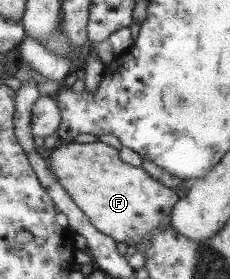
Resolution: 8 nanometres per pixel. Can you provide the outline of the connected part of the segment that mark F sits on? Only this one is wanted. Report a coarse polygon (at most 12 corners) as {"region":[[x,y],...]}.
{"region":[[97,139],[48,165],[100,233],[129,246],[160,227],[175,190]]}

